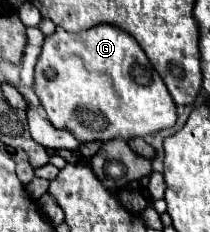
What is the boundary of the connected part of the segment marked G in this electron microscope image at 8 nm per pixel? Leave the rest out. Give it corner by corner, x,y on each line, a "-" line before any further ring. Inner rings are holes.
100,23
80,33
68,33
62,27
56,27
50,37
44,37
34,71
34,91
46,109
50,123
58,129
72,131
82,143
110,141
116,137
128,141
134,137
152,135
176,123
176,105
164,81
150,65
146,53
126,31
110,23

